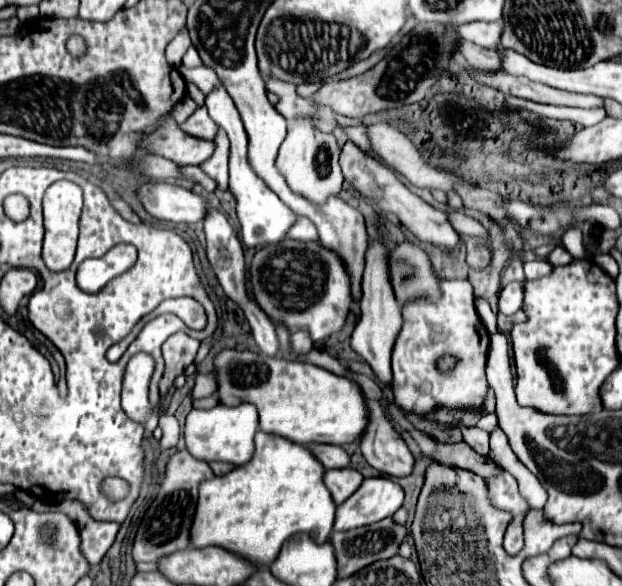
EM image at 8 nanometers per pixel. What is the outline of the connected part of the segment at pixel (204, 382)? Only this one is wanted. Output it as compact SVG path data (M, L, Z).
M197 375L195 385L191 389L191 399L201 399L201 397L209 397L217 391L217 381L215 375Z

